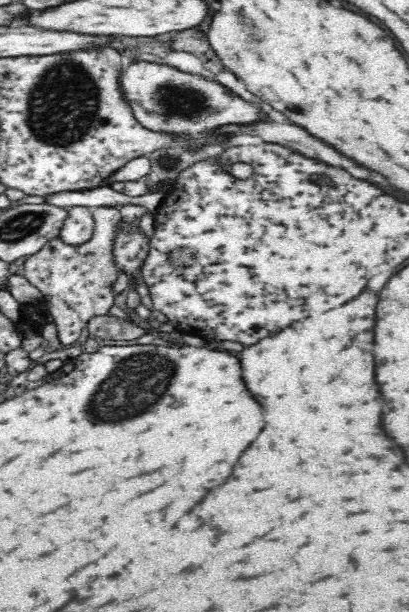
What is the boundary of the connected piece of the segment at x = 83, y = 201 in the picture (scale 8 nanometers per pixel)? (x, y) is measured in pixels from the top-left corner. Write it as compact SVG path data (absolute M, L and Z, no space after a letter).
M96 186L96 188L88 188L88 190L78 190L78 192L58 192L58 194L48 194L44 196L44 204L56 206L56 208L120 208L126 204L136 204L140 208L146 208L148 212L156 212L164 200L164 192L156 190L144 196L128 196L124 192L116 192L112 190L112 186Z

